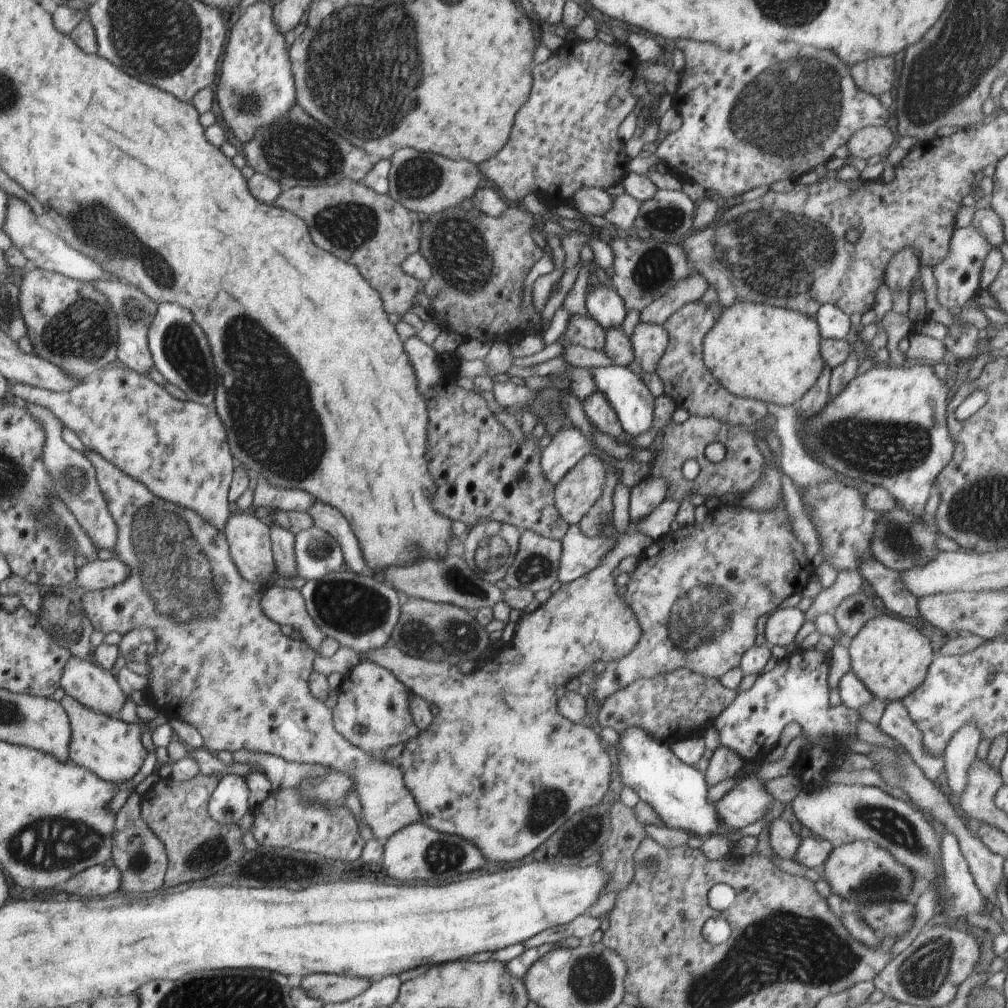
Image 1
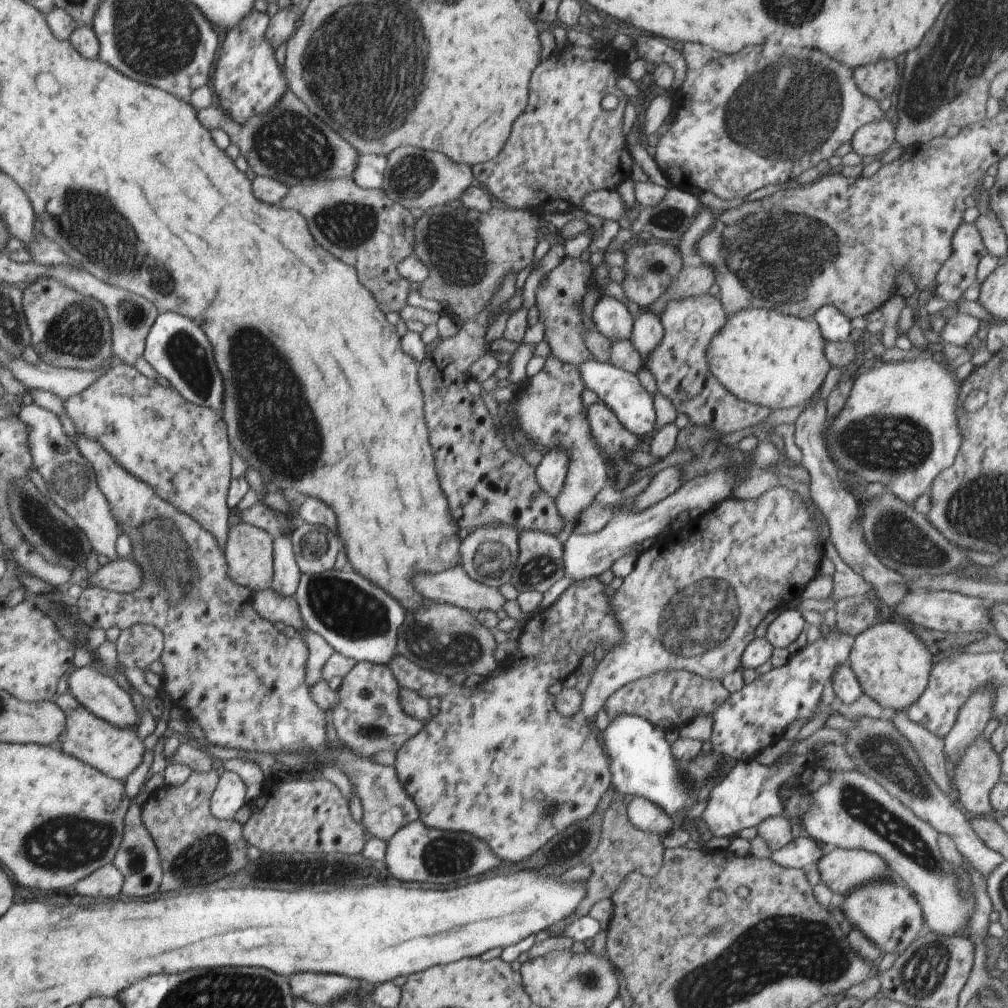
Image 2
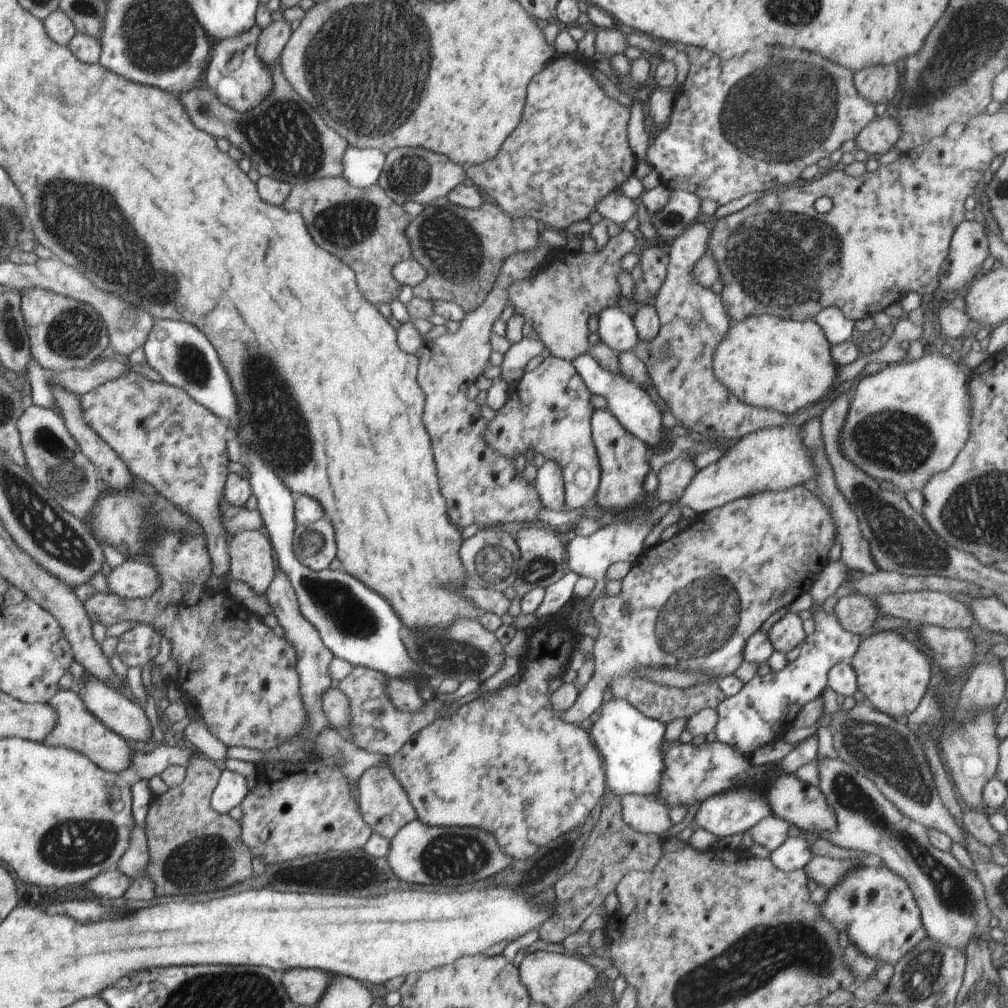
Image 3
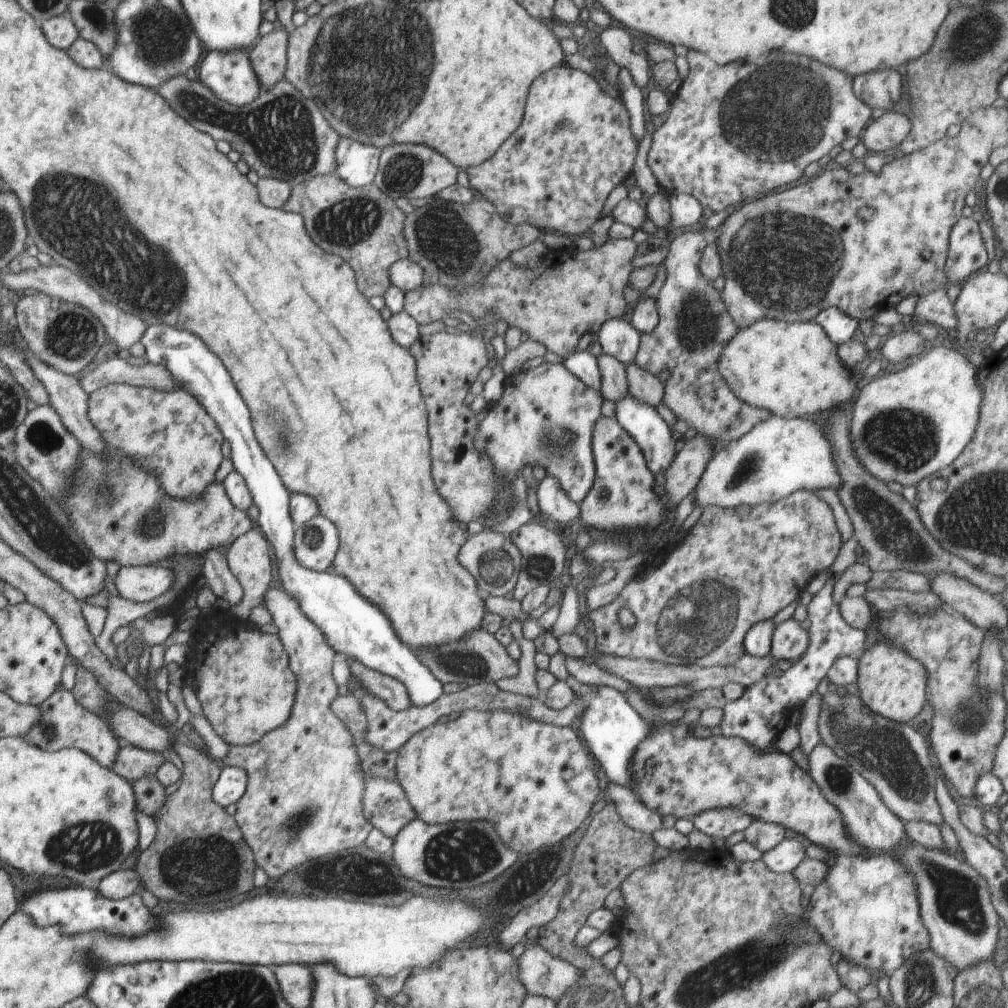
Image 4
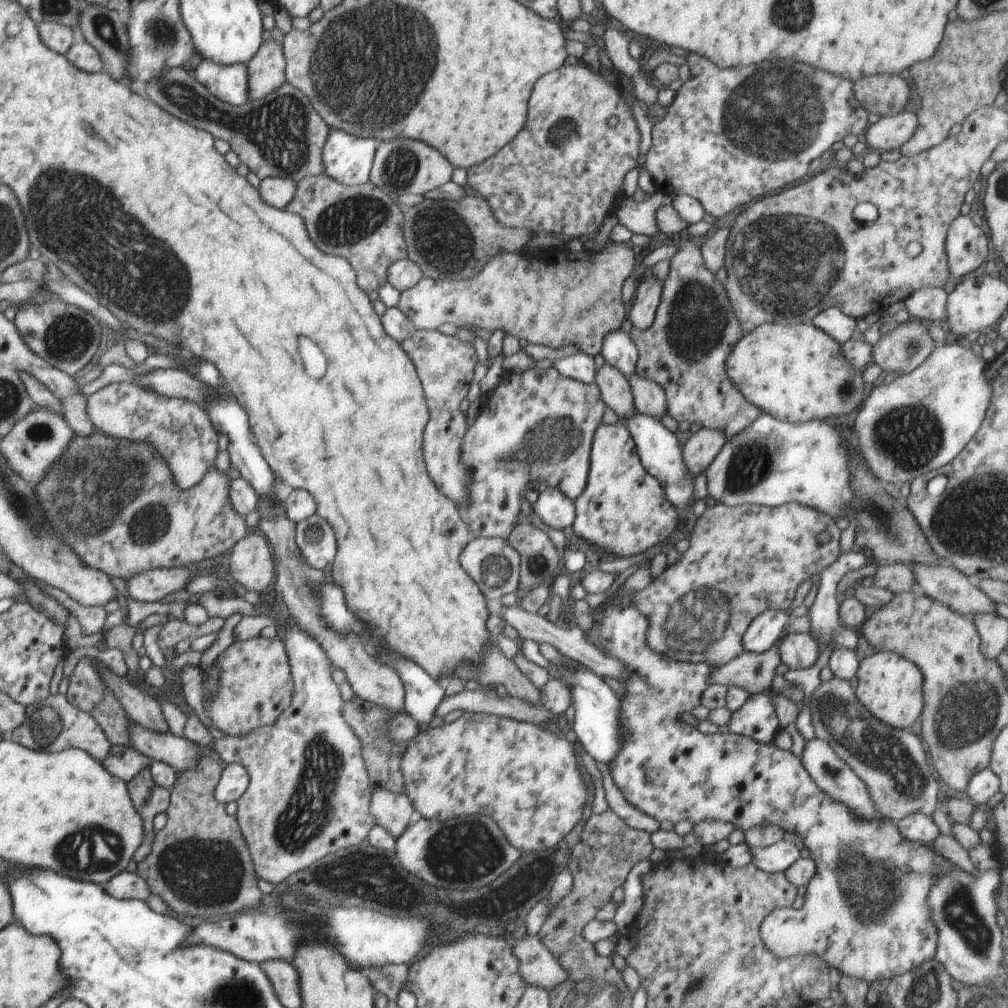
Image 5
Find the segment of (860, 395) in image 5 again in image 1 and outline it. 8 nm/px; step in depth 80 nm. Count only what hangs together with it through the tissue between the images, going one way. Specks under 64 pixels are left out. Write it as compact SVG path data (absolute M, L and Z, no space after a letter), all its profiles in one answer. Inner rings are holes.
M736 301L731 304L731 307L723 307L722 312L720 312L720 318L716 320L716 324L708 330L708 334L704 336L702 340L703 348L703 362L706 364L708 371L715 377L715 380L719 382L723 388L726 388L728 392L734 394L735 396L742 396L743 398L755 399L768 404L776 404L778 406L792 406L797 405L800 398L814 386L820 372L824 370L824 360L820 354L820 342L821 335L819 332L818 324L814 316L808 316L802 311L793 310L790 308L781 308L774 306L767 306L766 304L759 304L749 301Z

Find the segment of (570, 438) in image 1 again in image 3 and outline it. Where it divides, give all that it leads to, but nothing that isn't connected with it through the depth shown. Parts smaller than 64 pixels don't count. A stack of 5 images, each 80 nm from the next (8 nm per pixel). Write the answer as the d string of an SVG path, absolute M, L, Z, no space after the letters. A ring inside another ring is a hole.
M546 459L544 464L540 465L535 486L544 508L547 510L566 511L566 506L564 506L565 489L562 466L556 460Z

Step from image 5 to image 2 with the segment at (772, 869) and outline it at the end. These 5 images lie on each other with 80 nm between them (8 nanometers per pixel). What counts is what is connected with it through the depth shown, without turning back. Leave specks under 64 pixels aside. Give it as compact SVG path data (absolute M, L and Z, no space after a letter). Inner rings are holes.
M803 833L793 838L788 845L771 852L771 859L787 869L814 869L822 850L817 841Z

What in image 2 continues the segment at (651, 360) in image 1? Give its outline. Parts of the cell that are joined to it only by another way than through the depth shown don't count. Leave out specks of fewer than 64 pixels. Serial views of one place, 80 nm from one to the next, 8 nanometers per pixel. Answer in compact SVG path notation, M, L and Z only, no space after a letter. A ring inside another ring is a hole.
M643 309L633 322L633 331L630 338L636 350L641 354L642 364L663 336L664 327L659 316L648 309Z

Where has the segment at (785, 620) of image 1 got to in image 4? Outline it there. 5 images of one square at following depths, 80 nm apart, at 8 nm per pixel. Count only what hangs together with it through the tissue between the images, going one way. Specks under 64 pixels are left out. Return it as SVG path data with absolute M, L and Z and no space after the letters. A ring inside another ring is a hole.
M793 617L776 625L772 634L771 656L779 660L800 660L808 648L809 633Z

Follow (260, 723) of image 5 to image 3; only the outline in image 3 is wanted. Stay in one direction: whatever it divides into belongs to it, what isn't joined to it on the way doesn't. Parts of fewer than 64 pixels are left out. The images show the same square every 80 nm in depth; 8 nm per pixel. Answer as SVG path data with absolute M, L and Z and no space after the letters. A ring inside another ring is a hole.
M164 530L166 532L166 540L168 540L168 546L162 542L158 542L160 546L158 548L148 546L148 551L160 552L160 566L155 566L156 574L160 578L160 588L156 590L155 595L148 596L148 598L134 598L128 599L117 596L113 593L95 592L93 596L87 599L83 605L90 618L91 622L102 622L107 628L121 623L123 621L136 622L137 624L144 623L152 625L155 628L164 628L164 632L168 634L168 640L172 646L172 652L170 655L170 663L176 665L178 668L178 681L176 686L184 691L186 699L192 702L194 698L194 704L196 704L197 714L204 721L206 727L210 727L210 732L219 743L223 743L229 747L245 747L249 749L268 751L271 748L284 744L286 740L292 740L300 734L300 730L304 726L308 726L308 712L304 710L304 700L302 700L302 692L300 692L300 676L298 676L298 670L296 670L296 662L298 662L298 656L296 656L296 648L292 648L292 644L286 640L283 636L277 636L274 630L264 624L263 620L257 615L251 613L246 609L236 598L232 598L232 594L227 592L222 587L217 587L214 574L212 574L212 560L210 560L210 554L208 554L208 542L204 534L198 534L198 536L186 536L182 532L170 532L170 530Z

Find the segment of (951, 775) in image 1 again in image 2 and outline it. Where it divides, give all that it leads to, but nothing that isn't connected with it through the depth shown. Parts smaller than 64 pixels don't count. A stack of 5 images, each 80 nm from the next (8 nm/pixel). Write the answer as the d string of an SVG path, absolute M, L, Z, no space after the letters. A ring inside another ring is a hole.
M991 686L980 687L974 691L959 708L956 720L950 732L942 738L944 741L944 753L953 763L954 768L962 756L962 752L984 730L991 718L991 710L995 705L996 691Z

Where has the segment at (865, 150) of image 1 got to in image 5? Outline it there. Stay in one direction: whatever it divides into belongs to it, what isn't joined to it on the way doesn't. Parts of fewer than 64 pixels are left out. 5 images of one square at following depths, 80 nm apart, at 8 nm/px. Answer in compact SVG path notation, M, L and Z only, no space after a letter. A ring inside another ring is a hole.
M900 111L887 117L881 117L878 122L869 125L862 137L867 146L876 148L878 152L886 153L894 148L901 148L914 136L919 127L917 113Z

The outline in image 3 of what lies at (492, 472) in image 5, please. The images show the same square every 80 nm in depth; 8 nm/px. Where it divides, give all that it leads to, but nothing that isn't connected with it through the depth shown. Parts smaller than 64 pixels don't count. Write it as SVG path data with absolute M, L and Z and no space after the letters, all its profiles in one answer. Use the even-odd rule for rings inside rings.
M551 356L531 372L525 372L514 386L514 392L510 392L508 402L486 428L486 444L502 456L514 459L520 454L534 452L562 466L566 511L586 507L596 496L602 478L598 452L591 436L595 408L590 396L571 362Z

